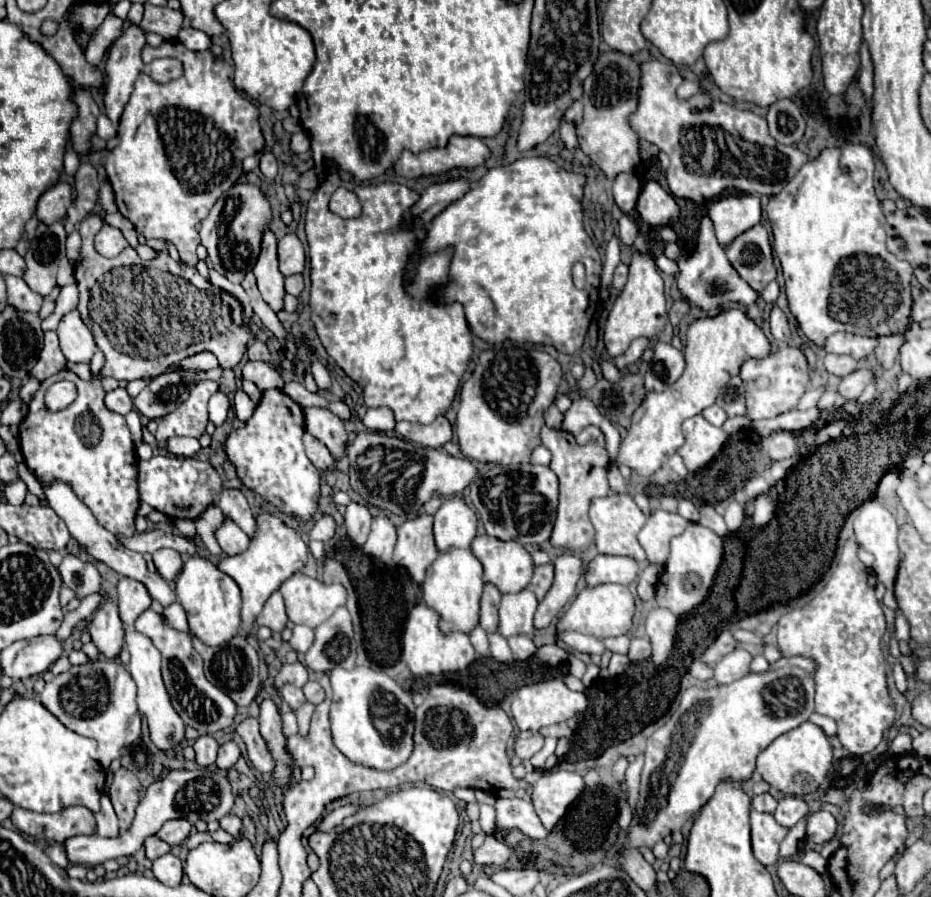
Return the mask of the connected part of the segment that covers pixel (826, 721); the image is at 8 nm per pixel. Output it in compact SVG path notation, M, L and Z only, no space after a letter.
M813 714L811 718L809 718L811 722L815 722L827 736L835 736L835 732L837 732L837 724L835 724L835 720L831 720L829 716L821 716L821 714Z

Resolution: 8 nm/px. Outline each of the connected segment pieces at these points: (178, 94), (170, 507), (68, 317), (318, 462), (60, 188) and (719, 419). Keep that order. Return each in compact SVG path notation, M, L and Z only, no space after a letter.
M167 40L159 48L145 46L143 50L143 62L167 56L181 60L185 66L185 74L179 80L171 80L167 84L157 84L143 72L137 76L131 100L127 102L119 122L121 142L107 156L105 170L115 190L119 212L135 226L137 234L145 236L147 240L159 238L171 242L177 248L181 262L189 268L195 268L195 250L201 244L197 230L199 222L209 214L215 200L243 176L243 158L261 152L265 146L265 138L259 128L257 106L235 90L231 66L223 60L223 56L215 56L211 50L187 50L177 40Z
M153 456L151 460L139 462L139 496L151 508L163 512L169 518L199 518L209 506L219 502L223 482L219 472L209 462L197 458L177 456Z
M77 310L63 316L63 320L59 322L57 334L59 334L61 350L69 362L85 362L87 364L97 350L93 334L83 324Z
M309 432L303 434L303 444L305 444L305 452L307 452L309 460L313 462L313 466L315 466L319 472L325 472L325 470L333 468L335 460L333 460L331 452L329 452L319 440L315 440Z
M59 182L39 198L37 218L43 224L53 224L55 220L61 222L67 216L69 206L71 206L71 186Z
M713 404L713 406L705 408L701 414L703 414L703 418L705 418L705 420L709 420L713 426L721 426L721 424L727 420L727 414L725 414L725 412L723 412L723 408L719 408L717 404Z

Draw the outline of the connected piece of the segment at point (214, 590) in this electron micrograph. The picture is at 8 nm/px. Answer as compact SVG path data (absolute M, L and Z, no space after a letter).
M193 556L185 562L179 578L177 578L177 600L187 612L189 630L207 646L219 646L239 634L241 626L241 592L233 578L223 574L213 562Z

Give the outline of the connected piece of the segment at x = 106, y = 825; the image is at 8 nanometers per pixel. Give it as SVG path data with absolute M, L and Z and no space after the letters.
M101 796L101 810L95 814L97 818L97 834L103 838L115 838L119 834L119 822L115 810L111 806L109 796Z

